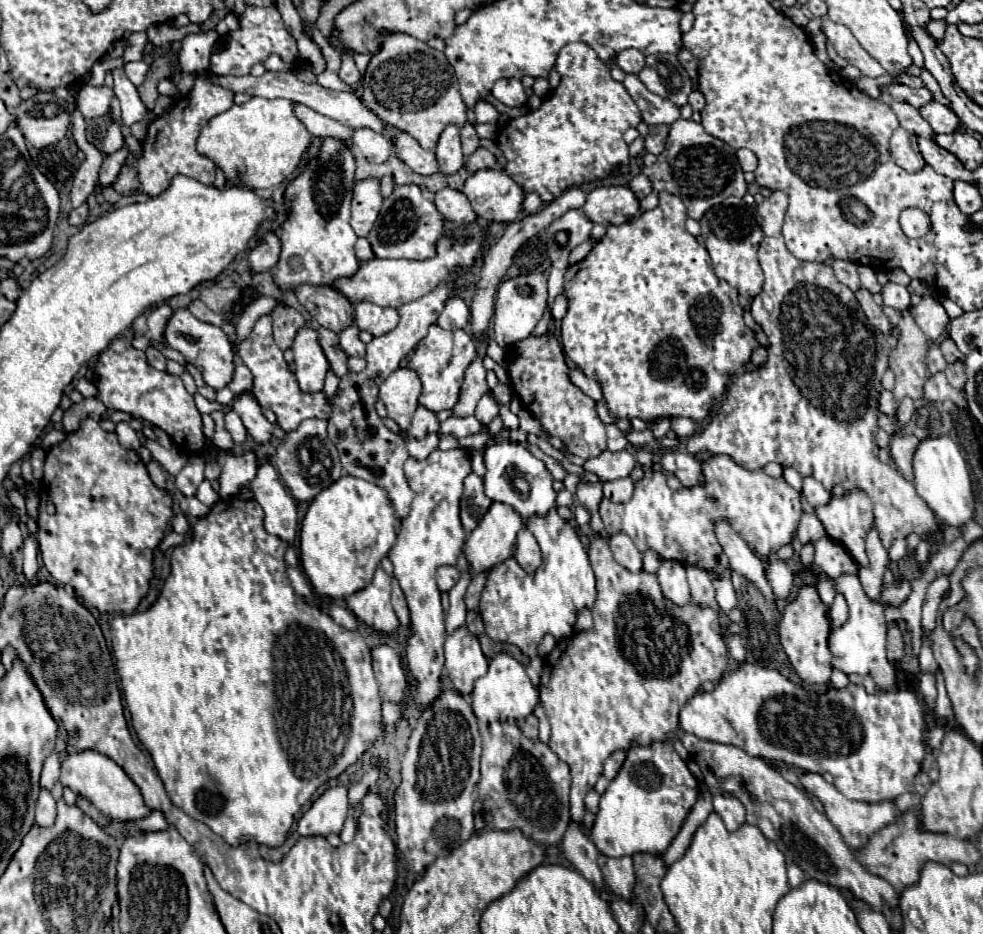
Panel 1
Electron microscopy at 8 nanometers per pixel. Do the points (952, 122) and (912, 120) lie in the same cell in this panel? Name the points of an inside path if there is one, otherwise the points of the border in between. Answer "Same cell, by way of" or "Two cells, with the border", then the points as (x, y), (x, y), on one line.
Two cells, with the border (919, 108), (920, 115), (928, 121), (937, 134)

